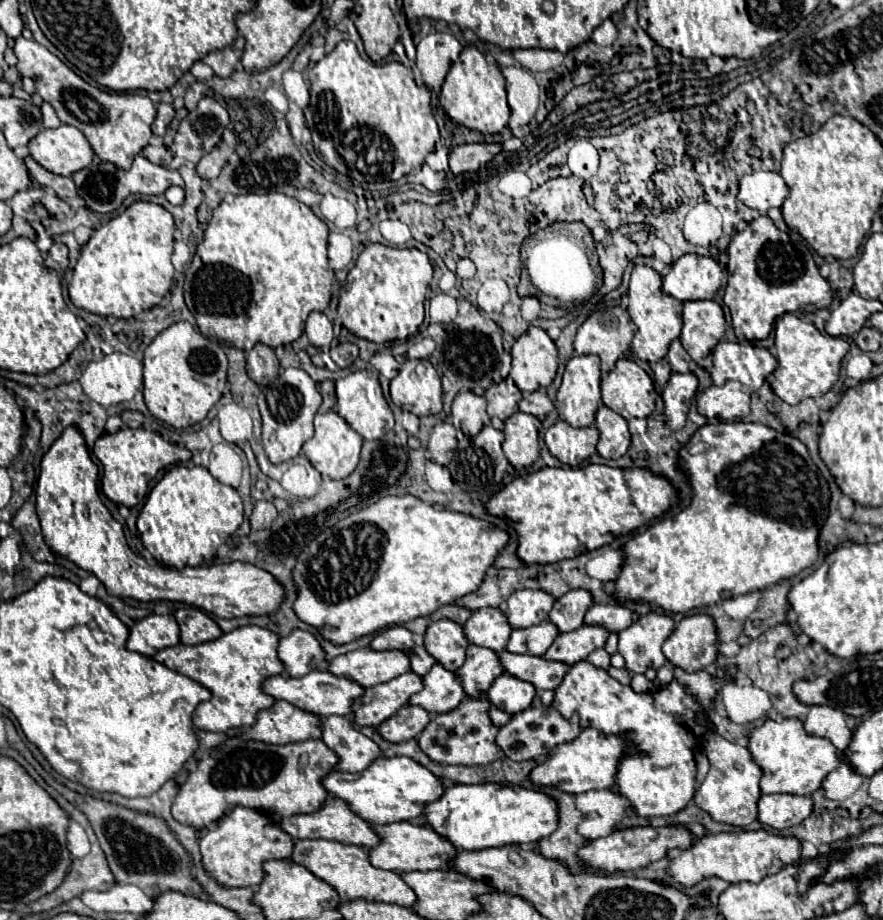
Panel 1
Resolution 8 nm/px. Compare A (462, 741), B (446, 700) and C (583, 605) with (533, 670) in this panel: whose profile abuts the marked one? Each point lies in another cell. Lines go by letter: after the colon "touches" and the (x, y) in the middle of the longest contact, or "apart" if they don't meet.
A: apart
B: apart
C: apart

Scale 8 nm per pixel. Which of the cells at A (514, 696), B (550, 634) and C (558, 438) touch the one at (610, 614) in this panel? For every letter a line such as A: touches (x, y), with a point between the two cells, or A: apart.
A: apart
B: apart
C: apart

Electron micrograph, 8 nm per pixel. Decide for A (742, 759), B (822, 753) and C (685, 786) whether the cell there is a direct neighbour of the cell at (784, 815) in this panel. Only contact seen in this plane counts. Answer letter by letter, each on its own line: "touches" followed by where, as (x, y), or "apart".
A: touches (757, 807)
B: touches (786, 793)
C: apart

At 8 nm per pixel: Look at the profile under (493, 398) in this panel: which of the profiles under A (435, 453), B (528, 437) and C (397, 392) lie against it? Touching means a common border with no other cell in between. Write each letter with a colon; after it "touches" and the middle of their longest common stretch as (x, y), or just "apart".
A: apart
B: touches (511, 415)
C: apart

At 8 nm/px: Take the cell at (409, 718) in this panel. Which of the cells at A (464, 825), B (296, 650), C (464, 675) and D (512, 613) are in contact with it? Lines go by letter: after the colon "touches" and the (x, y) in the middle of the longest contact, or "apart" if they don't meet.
A: apart
B: apart
C: apart
D: apart

